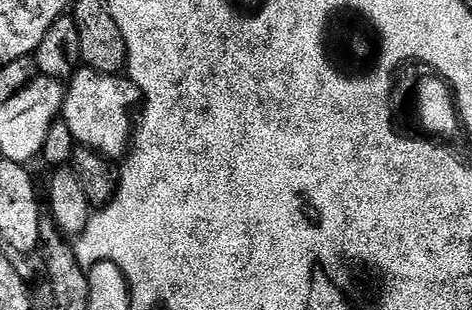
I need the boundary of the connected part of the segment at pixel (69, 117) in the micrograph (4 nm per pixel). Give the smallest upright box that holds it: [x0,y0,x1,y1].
[63,66,141,161]

